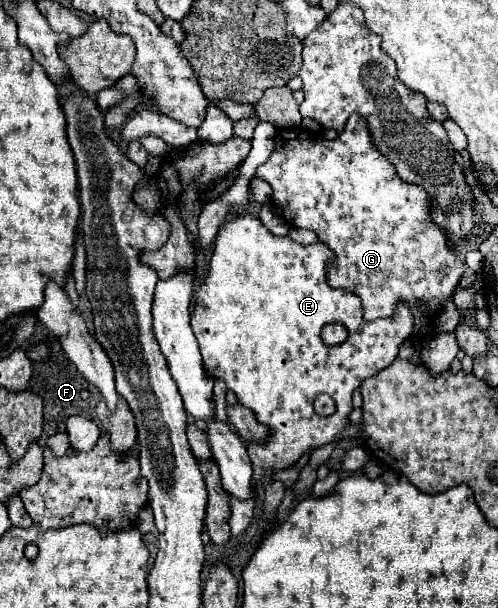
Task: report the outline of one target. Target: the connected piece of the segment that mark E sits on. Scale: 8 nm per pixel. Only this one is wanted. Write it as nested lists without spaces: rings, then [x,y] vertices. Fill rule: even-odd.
[[[243,214],[243,216],[237,216],[235,220],[229,220],[225,222],[219,232],[217,232],[217,238],[215,238],[215,252],[213,252],[213,258],[211,258],[211,268],[209,268],[209,274],[207,278],[203,280],[199,292],[197,292],[197,304],[195,304],[195,310],[191,314],[191,328],[197,336],[197,342],[199,342],[199,348],[201,348],[201,356],[203,356],[203,364],[205,364],[205,370],[209,372],[209,376],[213,378],[219,378],[219,380],[225,380],[227,388],[231,388],[235,394],[237,394],[237,400],[239,404],[247,406],[249,410],[255,412],[255,416],[259,418],[259,424],[271,428],[271,440],[267,440],[267,444],[247,444],[247,450],[249,450],[249,458],[251,458],[251,464],[253,464],[253,488],[259,484],[259,480],[265,476],[267,470],[281,470],[281,468],[287,468],[291,464],[295,464],[305,452],[313,450],[313,448],[319,448],[319,446],[325,446],[329,444],[337,434],[341,434],[347,426],[349,426],[349,412],[353,410],[353,404],[351,404],[351,396],[353,396],[353,390],[359,388],[363,384],[363,380],[375,376],[377,372],[381,372],[383,368],[387,368],[395,358],[397,358],[397,350],[399,350],[399,344],[409,338],[413,334],[413,312],[411,312],[411,306],[409,304],[403,304],[403,300],[399,304],[395,304],[395,316],[389,316],[389,318],[379,318],[379,320],[363,320],[363,306],[361,306],[361,300],[359,296],[355,296],[353,292],[347,292],[343,288],[331,288],[327,284],[327,266],[335,264],[335,256],[331,256],[331,250],[327,250],[327,246],[323,242],[315,242],[315,244],[309,244],[309,246],[301,246],[297,242],[293,242],[291,238],[279,238],[279,236],[273,236],[257,218],[253,218],[251,214]],[[325,324],[343,324],[347,330],[349,330],[349,336],[343,344],[337,344],[337,346],[329,346],[323,342],[321,338],[321,330]],[[319,394],[329,394],[335,404],[337,404],[337,412],[333,416],[319,416],[315,410],[313,410],[313,400],[319,396]]]

